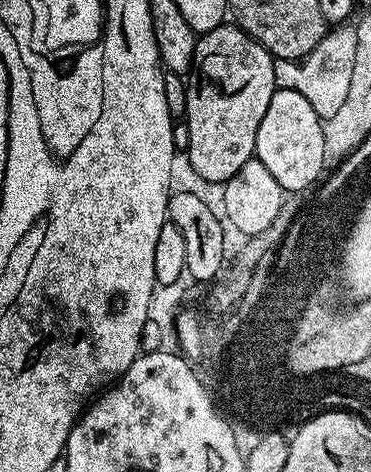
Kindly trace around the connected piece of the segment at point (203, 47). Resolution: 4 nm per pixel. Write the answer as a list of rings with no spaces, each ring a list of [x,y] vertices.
[[[223,24],[195,41],[184,120],[188,124],[191,164],[204,180],[225,183],[254,157],[256,132],[260,132],[260,120],[268,112],[275,89],[274,58],[241,27]]]

